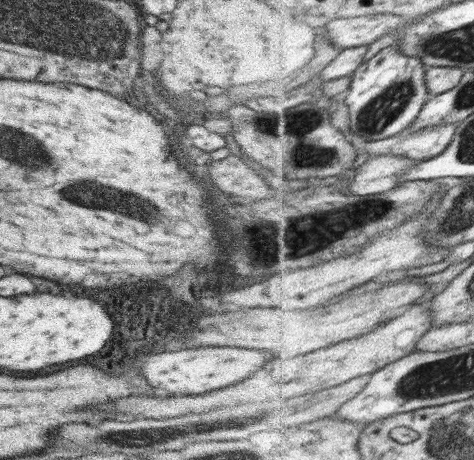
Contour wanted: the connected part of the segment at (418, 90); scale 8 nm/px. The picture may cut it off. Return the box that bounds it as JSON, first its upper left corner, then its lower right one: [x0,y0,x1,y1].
[345,44,432,142]

